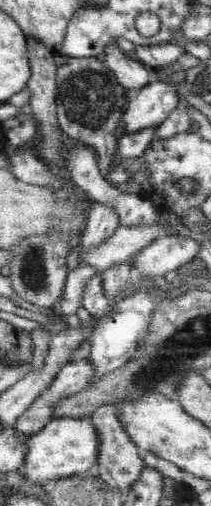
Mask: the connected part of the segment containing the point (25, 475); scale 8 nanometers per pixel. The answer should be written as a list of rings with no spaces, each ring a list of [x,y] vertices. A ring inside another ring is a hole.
[[[62,414],[54,417],[36,436],[29,437],[25,463],[17,472],[26,484],[34,486],[73,478],[96,465],[99,446],[98,435],[89,419],[74,419]]]

